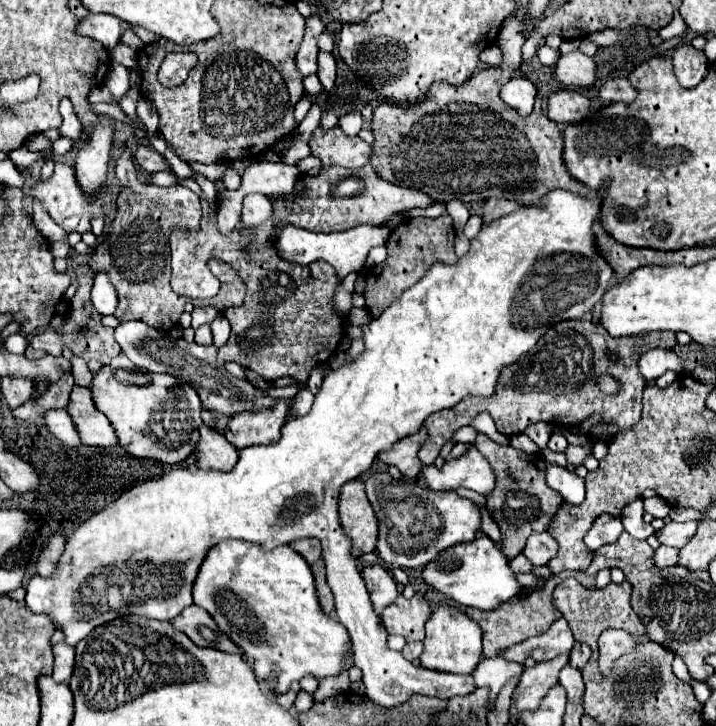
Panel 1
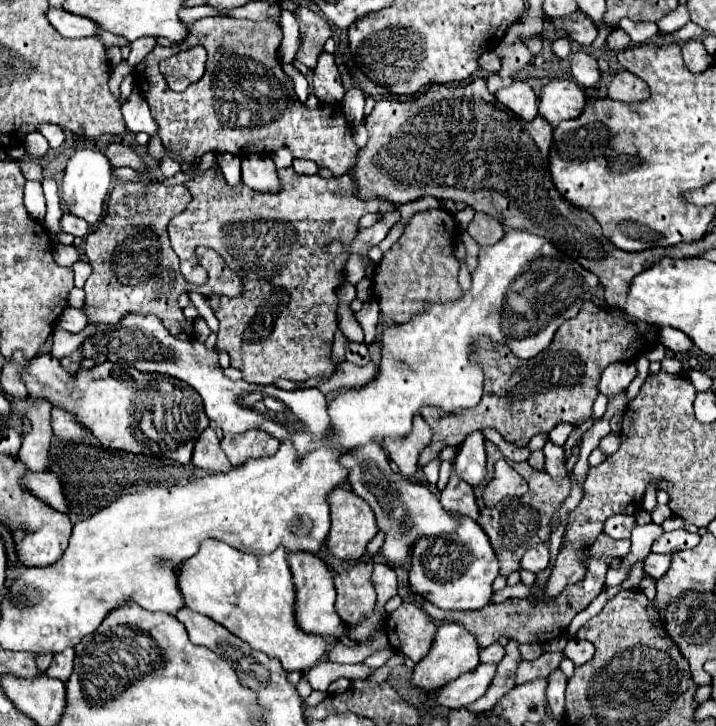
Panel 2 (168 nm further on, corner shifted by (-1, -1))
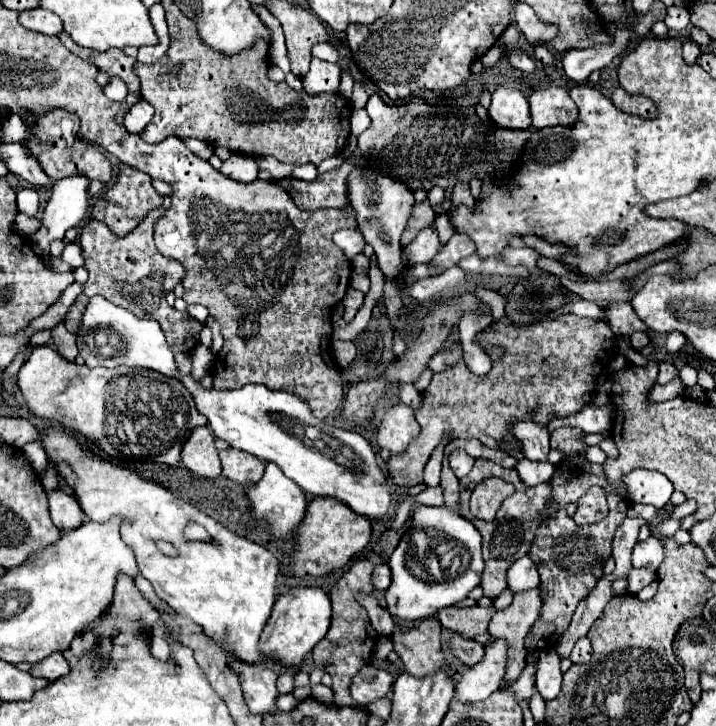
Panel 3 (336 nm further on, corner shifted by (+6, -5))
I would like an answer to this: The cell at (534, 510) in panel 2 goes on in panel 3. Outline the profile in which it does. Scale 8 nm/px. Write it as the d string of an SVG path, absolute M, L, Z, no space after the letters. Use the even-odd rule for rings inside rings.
M475 460L475 466L471 470L471 474L467 474L465 478L461 478L461 516L467 518L469 522L473 522L473 526L481 532L483 536L483 560L485 560L485 570L483 570L483 578L481 578L481 586L483 586L483 592L485 596L499 596L505 588L507 588L507 570L509 566L525 556L533 544L533 538L535 538L535 532L537 528L551 516L555 514L555 502L553 500L553 488L549 482L543 482L543 484L537 484L537 486L527 486L517 470L507 470L507 468L501 468L497 466L495 462L491 460ZM489 476L497 476L497 478L505 478L507 482L511 482L517 492L509 498L509 502L505 502L499 512L497 512L497 518L493 522L485 522L485 520L475 520L471 518L471 512L469 512L469 496L475 488L475 484L479 484L483 478L489 478Z

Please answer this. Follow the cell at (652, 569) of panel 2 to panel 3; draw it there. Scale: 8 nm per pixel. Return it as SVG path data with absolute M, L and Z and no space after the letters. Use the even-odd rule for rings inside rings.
M631 568L629 570L629 592L637 594L643 586L651 584L655 580L655 572L647 568Z

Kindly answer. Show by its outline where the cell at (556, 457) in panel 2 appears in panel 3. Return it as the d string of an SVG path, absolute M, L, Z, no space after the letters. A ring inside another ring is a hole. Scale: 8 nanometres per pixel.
M517 422L513 426L513 436L521 442L521 450L525 458L543 462L549 454L549 432L545 426L537 426L533 422Z

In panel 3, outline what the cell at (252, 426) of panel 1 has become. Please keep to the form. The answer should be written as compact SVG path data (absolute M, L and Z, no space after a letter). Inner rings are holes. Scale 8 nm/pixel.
M227 448L219 452L219 458L221 458L223 474L229 480L247 484L247 482L257 482L263 476L265 462L259 462L259 458L255 458L253 454L247 454L245 450Z

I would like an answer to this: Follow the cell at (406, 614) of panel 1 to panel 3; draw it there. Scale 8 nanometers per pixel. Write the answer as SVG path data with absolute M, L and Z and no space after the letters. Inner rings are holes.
M425 618L411 628L397 624L395 632L391 634L393 650L399 654L405 670L411 676L431 674L447 662L439 636L441 624L435 618Z

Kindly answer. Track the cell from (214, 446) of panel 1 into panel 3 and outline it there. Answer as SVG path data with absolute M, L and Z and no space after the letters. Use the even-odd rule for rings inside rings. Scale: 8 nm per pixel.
M207 426L195 428L189 440L183 446L181 462L203 478L217 478L221 474L221 462L217 456L217 448L213 446L213 434Z

